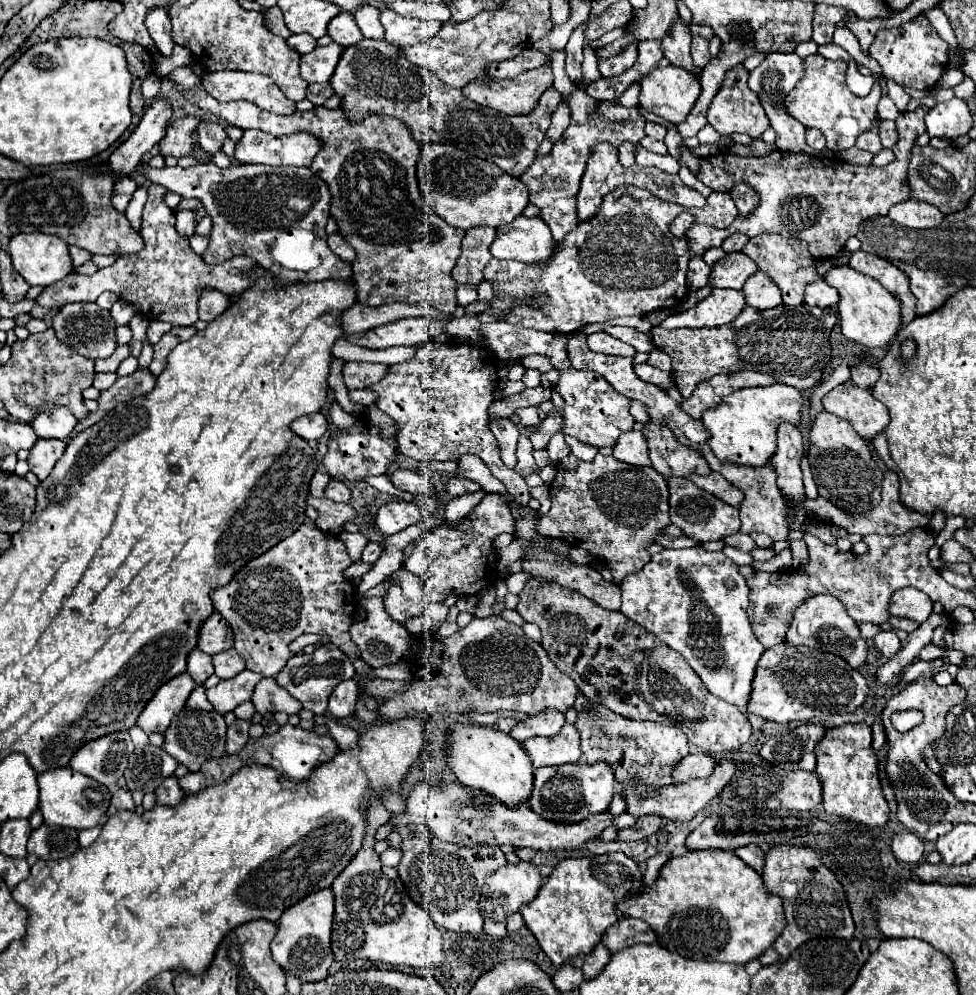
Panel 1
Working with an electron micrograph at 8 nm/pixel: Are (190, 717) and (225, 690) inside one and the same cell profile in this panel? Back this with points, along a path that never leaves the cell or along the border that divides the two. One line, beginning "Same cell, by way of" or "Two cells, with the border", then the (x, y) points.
Two cells, with the border (206, 689), (208, 701), (210, 701), (210, 703), (214, 706), (214, 711), (224, 716)

